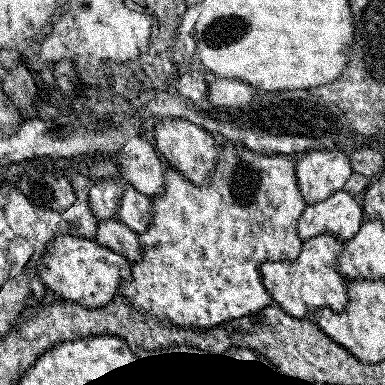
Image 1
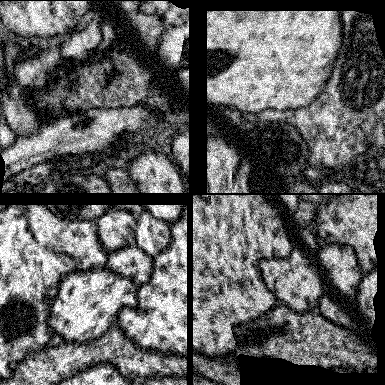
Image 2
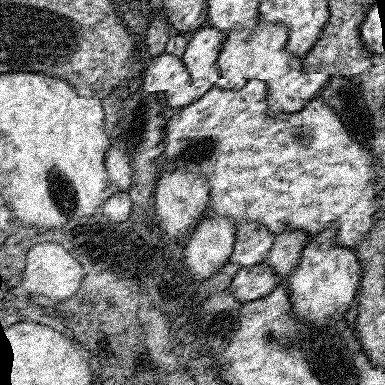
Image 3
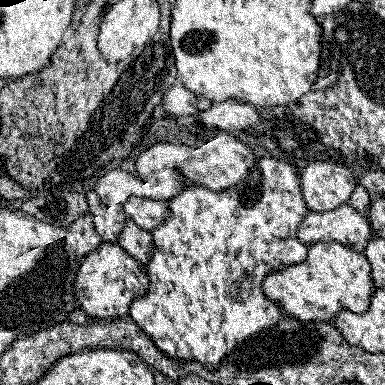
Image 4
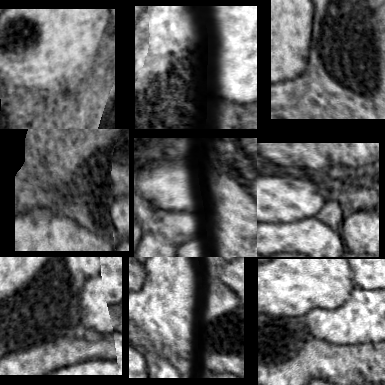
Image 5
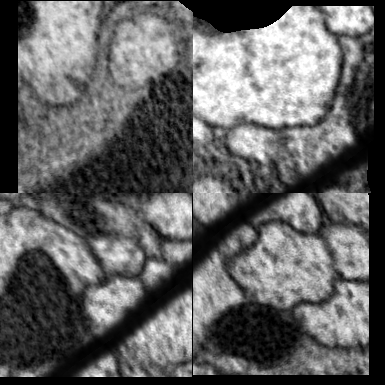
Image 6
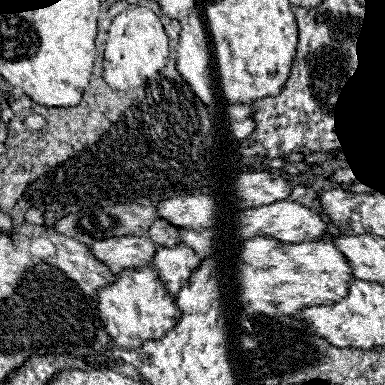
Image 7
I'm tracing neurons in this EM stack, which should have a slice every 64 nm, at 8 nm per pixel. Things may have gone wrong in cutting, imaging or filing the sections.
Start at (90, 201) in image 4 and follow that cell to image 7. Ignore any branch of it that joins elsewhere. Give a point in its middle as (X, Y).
(166, 234)

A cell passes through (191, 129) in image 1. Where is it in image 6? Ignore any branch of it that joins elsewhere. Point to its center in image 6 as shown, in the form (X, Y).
(214, 196)

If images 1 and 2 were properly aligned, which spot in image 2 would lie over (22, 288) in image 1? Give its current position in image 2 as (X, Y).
(24, 338)

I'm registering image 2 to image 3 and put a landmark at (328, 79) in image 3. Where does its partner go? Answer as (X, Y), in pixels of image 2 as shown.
(298, 311)

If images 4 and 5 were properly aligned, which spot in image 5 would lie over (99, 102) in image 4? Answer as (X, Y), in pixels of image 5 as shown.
(152, 84)

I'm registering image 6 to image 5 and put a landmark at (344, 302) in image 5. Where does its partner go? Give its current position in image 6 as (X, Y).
(327, 294)

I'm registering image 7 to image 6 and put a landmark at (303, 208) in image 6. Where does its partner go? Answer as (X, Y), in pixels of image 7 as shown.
(301, 222)

